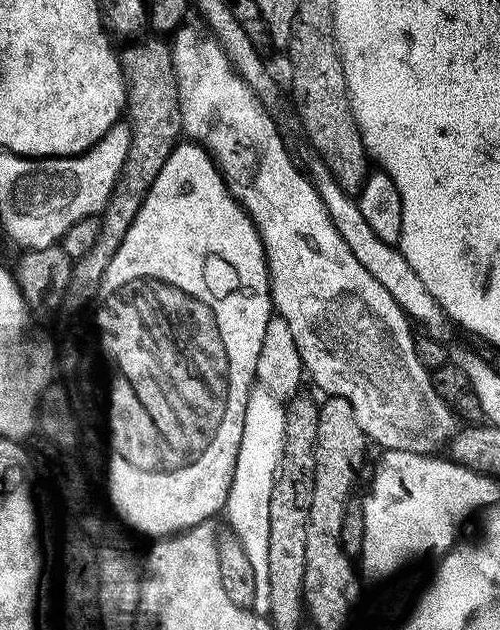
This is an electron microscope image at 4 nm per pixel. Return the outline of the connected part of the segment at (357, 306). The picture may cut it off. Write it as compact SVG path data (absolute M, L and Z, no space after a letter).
M184 27L171 38L170 44L173 55L174 75L177 79L177 97L180 104L180 128L185 134L188 132L192 136L189 138L208 153L209 157L212 158L213 164L216 165L220 172L220 178L224 181L225 188L228 189L229 193L232 194L236 201L243 206L249 217L252 218L252 223L256 226L256 232L260 236L260 242L264 245L264 259L267 262L268 287L272 294L272 308L289 324L290 332L294 337L294 343L297 344L298 355L301 356L303 372L308 377L312 376L312 381L321 389L321 394L330 397L341 397L346 399L346 403L350 403L358 427L363 431L365 438L371 444L373 441L374 444L381 445L381 450L384 451L397 449L407 453L439 454L458 431L458 424L456 425L456 417L452 414L451 407L440 398L439 391L432 386L433 374L418 359L416 354L416 337L414 332L412 333L411 327L413 328L413 326L410 324L408 317L405 316L403 310L395 303L395 299L375 281L374 277L366 271L365 267L362 267L361 263L358 263L351 253L350 248L343 241L342 235L335 229L335 225L331 221L326 207L312 188L309 178L301 170L300 174L292 166L292 161L288 158L288 149L284 146L284 141L280 138L279 131L276 130L275 125L267 115L269 112L260 100L257 99L250 87L247 86L247 83L232 68L231 62L228 61L227 55L225 55L215 37L211 35L195 37L188 30L188 27Z

